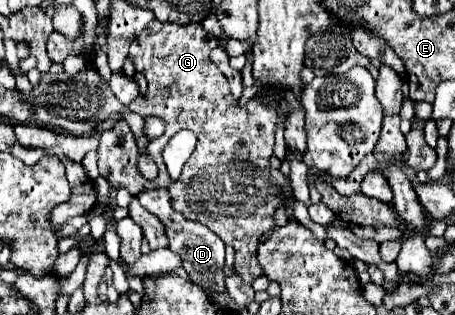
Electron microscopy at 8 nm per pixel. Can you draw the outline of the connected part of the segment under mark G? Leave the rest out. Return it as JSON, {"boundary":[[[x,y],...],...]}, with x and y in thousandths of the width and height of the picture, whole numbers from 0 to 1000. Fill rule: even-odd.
{"boundary":[[[338,67],[321,98],[312,98],[312,111],[303,111],[303,124],[295,124],[286,143],[286,181],[295,213],[321,238],[325,289],[316,308],[299,308],[284,346],[314,375],[327,365],[356,371],[365,390],[360,429],[330,448],[316,479],[347,524],[347,562],[338,575],[321,575],[308,556],[303,505],[312,479],[295,448],[277,448],[277,422],[264,422],[264,397],[242,416],[224,416],[215,460],[215,537],[251,600],[273,594],[290,619],[303,619],[316,600],[369,594],[374,625],[382,625],[400,657],[422,644],[418,600],[435,600],[431,587],[448,581],[448,676],[440,683],[418,663],[396,670],[409,670],[409,695],[440,702],[470,733],[492,778],[510,778],[519,790],[514,860],[549,898],[576,873],[576,848],[563,822],[563,778],[585,733],[607,721],[602,676],[611,657],[629,657],[637,568],[593,524],[593,498],[602,486],[602,403],[611,384],[602,327],[585,314],[585,295],[571,295],[541,333],[523,333],[505,302],[497,244],[462,194],[462,162],[470,149],[479,149],[479,124],[448,98],[431,67],[413,79]],[[396,410],[426,416],[435,454],[426,492],[404,524],[400,556],[378,575],[356,511],[356,479],[369,441]],[[492,600],[519,600],[519,683],[497,683],[492,644],[501,644],[501,613]]]}

